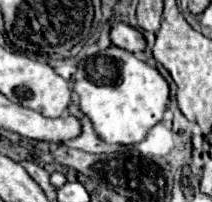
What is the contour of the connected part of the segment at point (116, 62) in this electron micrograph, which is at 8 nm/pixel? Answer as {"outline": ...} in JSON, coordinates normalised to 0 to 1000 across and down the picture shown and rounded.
{"outline":[[[519,228],[462,277],[387,297],[340,376],[340,436],[377,475],[377,545],[425,584],[453,663],[509,713],[651,713],[745,614],[792,525],[802,436],[764,366],[632,267]]]}

